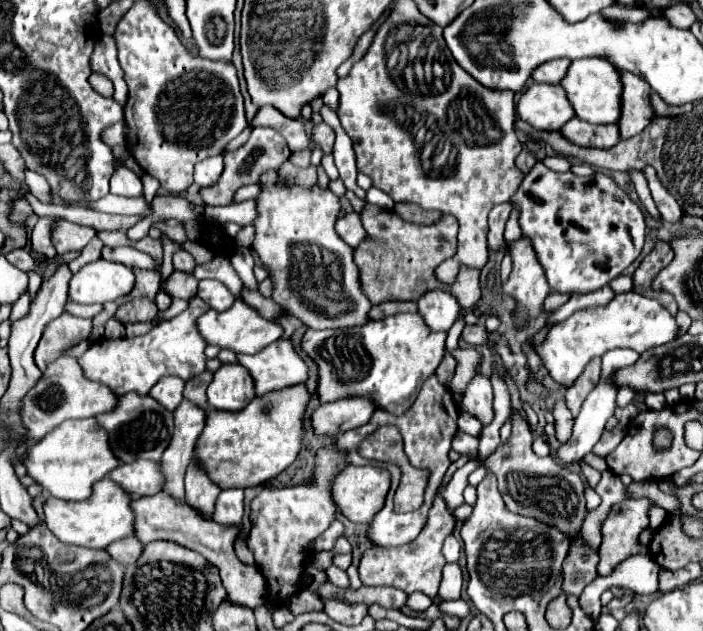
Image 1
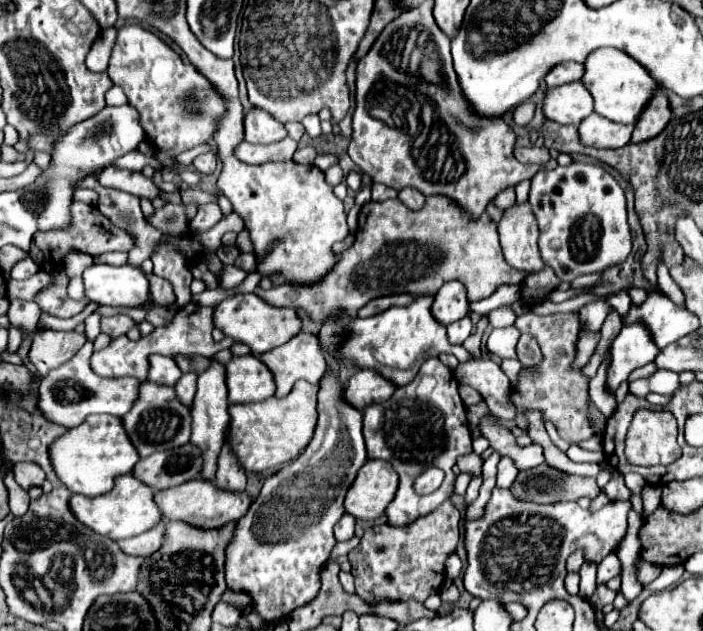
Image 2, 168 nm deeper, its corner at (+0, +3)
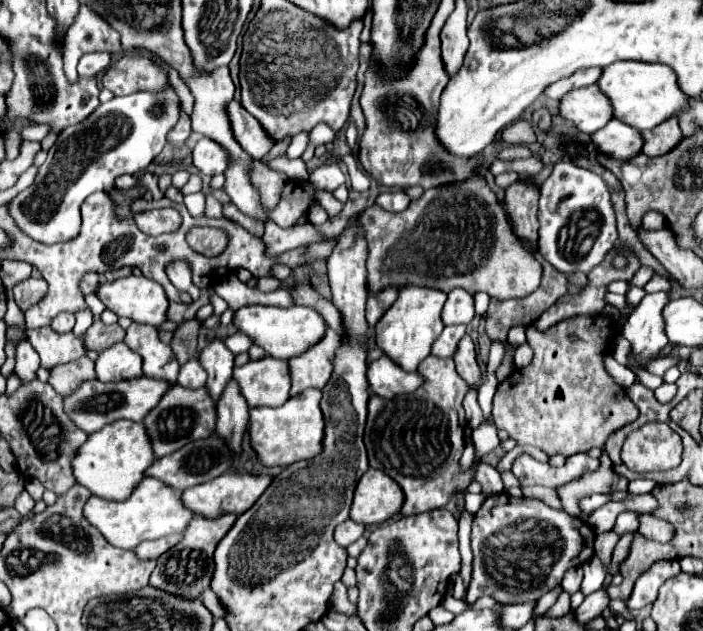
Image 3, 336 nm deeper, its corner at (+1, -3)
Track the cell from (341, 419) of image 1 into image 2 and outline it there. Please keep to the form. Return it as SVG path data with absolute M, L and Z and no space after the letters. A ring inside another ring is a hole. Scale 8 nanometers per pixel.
M373 369L357 371L347 381L345 399L351 401L351 405L365 409L371 403L383 403L395 393L397 385L391 385L391 381L385 381L385 377L377 377Z

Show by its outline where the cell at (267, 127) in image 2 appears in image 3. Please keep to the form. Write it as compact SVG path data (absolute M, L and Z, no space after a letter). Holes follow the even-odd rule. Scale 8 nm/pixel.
M238 101L230 103L228 115L236 141L254 159L262 159L274 147L274 139L268 135L268 131Z

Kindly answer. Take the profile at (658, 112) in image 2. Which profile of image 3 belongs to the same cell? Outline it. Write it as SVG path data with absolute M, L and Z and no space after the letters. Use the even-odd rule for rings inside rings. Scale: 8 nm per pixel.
M668 117L658 127L654 127L650 133L652 133L652 139L644 139L644 145L642 145L642 153L648 157L664 155L666 151L670 151L670 147L674 147L674 143L678 143L678 139L684 138L680 133L676 117Z

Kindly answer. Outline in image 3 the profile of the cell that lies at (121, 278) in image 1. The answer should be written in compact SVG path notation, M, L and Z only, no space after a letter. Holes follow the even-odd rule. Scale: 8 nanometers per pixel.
M122 277L104 281L96 289L98 299L118 317L130 317L136 323L160 325L166 321L168 299L164 289L146 277Z

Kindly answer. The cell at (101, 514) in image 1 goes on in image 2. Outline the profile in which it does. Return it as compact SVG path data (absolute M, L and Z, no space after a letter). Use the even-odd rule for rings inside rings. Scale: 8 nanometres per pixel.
M123 475L123 477L117 477L111 493L105 493L103 497L73 495L69 503L71 503L75 517L81 523L85 523L87 527L91 527L93 531L97 531L105 537L111 537L113 541L119 541L119 539L141 535L141 533L153 529L159 521L163 521L161 509L157 507L153 495L155 495L155 489L141 483L133 475Z

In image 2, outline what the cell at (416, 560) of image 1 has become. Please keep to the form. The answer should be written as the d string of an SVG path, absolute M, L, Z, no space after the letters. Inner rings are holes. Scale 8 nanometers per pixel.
M447 499L429 515L417 517L411 525L393 527L389 523L369 527L359 547L349 553L351 573L355 577L357 595L365 603L379 601L419 601L441 591L445 581L445 561L455 553L459 541L459 509Z

